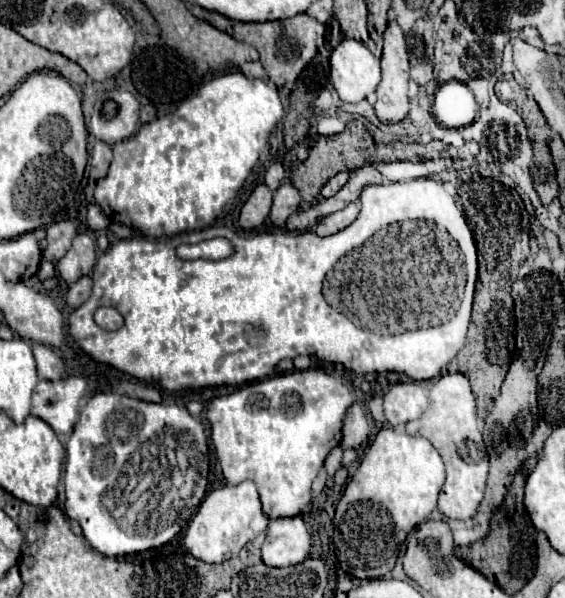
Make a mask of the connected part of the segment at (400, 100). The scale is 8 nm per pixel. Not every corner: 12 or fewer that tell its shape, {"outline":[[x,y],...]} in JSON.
{"outline":[[396,20],[384,32],[376,116],[396,124],[408,114],[410,64]]}

